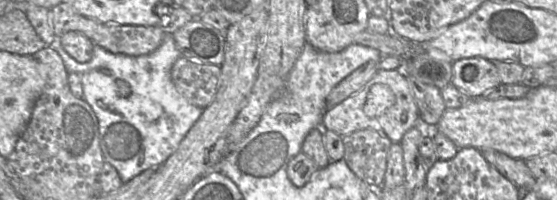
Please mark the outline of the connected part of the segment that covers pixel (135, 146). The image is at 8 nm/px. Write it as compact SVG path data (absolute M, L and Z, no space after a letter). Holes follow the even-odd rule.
M165 33L161 45L152 53L128 56L111 53L94 44L90 61L80 63L69 56L58 39L53 48L68 72L81 76L83 99L93 109L99 127L100 148L104 160L118 172L122 183L129 182L145 170L161 166L202 115L203 109L190 104L176 89L171 69L181 57L172 33ZM117 81L128 83L131 93L122 96Z

